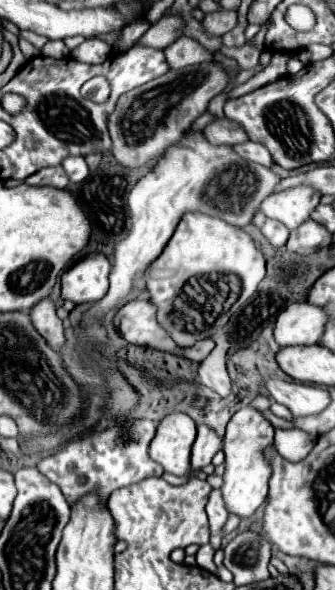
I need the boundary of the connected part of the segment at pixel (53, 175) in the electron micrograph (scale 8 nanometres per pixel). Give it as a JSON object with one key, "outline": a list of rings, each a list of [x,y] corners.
{"outline":[[[52,166],[52,168],[42,168],[36,174],[28,176],[24,180],[28,186],[52,186],[52,188],[66,188],[68,186],[68,176],[62,170],[62,166]]]}

